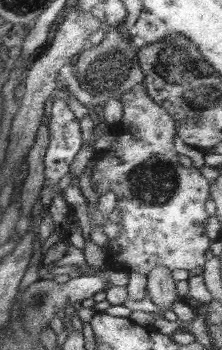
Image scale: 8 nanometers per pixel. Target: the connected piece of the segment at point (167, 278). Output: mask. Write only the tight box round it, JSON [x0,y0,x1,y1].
[148,264,181,311]

